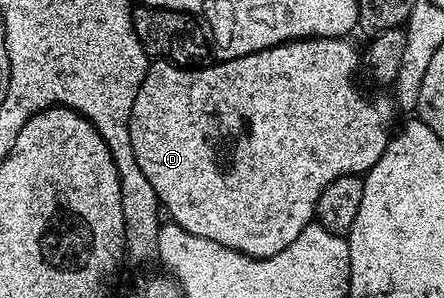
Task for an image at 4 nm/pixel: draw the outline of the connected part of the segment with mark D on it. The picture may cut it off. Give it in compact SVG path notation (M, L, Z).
M297 38L294 42L281 42L267 50L218 60L213 64L215 66L187 68L182 64L154 60L147 65L140 92L136 92L136 104L132 104L130 113L132 152L136 156L136 164L140 164L144 176L148 176L152 192L156 192L159 207L165 213L167 210L170 213L169 221L184 228L184 232L192 232L192 236L204 236L204 240L216 240L216 244L224 244L224 248L232 248L250 258L276 256L276 252L284 252L284 248L288 248L288 244L292 244L292 240L296 240L296 236L300 236L300 232L304 232L304 228L315 221L314 209L320 200L320 192L324 192L324 188L328 188L336 176L365 175L367 170L374 167L376 160L384 156L384 148L395 129L396 106L389 97L370 99L358 91L354 73L360 70L360 54L357 49L354 51L353 44L346 38Z

